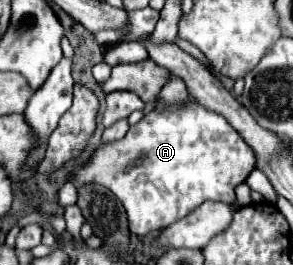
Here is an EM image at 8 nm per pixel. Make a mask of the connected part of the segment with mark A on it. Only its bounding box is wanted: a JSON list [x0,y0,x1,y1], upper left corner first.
[68,97,256,235]

